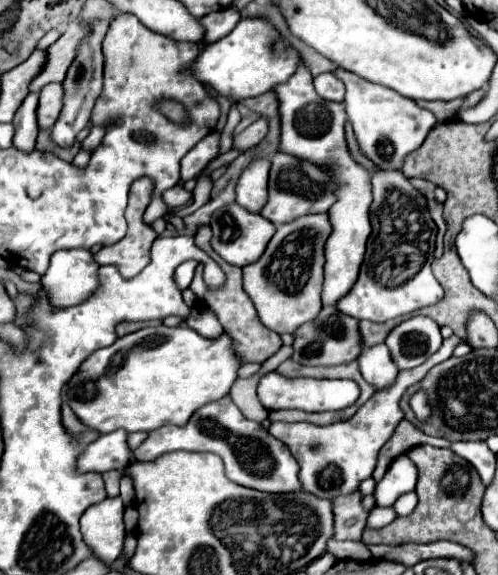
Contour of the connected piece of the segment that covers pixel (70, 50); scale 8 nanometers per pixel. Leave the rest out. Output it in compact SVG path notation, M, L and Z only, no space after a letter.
M79 21L69 23L65 33L47 49L47 61L39 75L31 81L29 93L39 93L49 83L61 83L71 61L75 59L79 41L85 37L85 27Z

